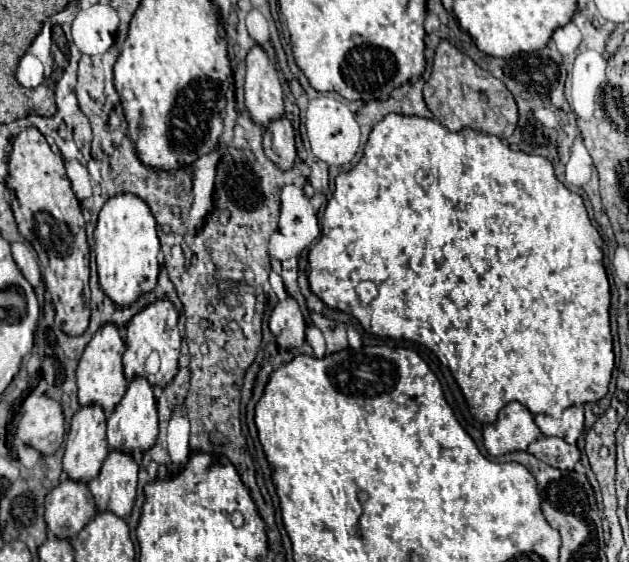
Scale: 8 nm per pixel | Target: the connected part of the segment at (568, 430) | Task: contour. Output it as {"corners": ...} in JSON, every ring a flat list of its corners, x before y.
{"corners":[[569,406,561,418,537,414,535,424,545,436,557,436,569,444,575,444,583,432,583,406]]}

